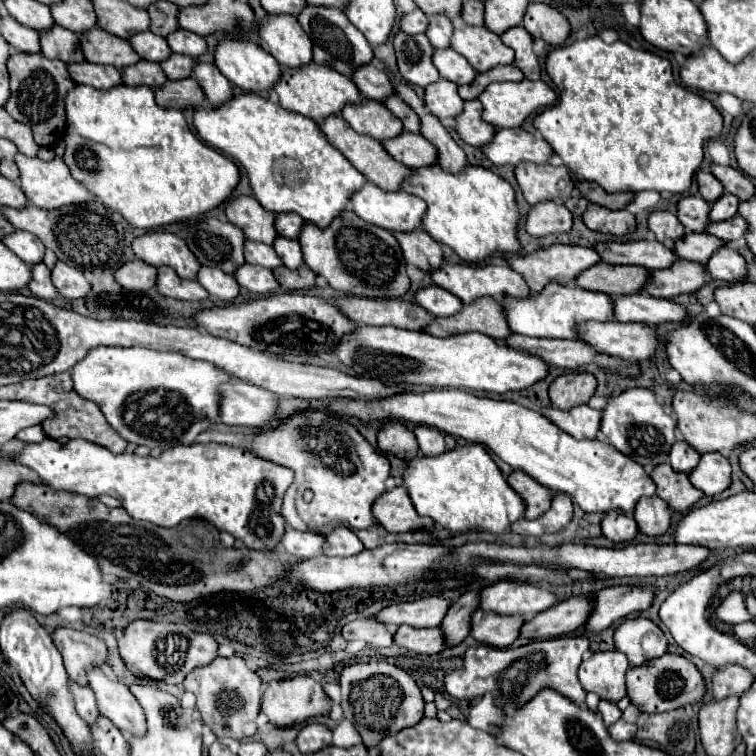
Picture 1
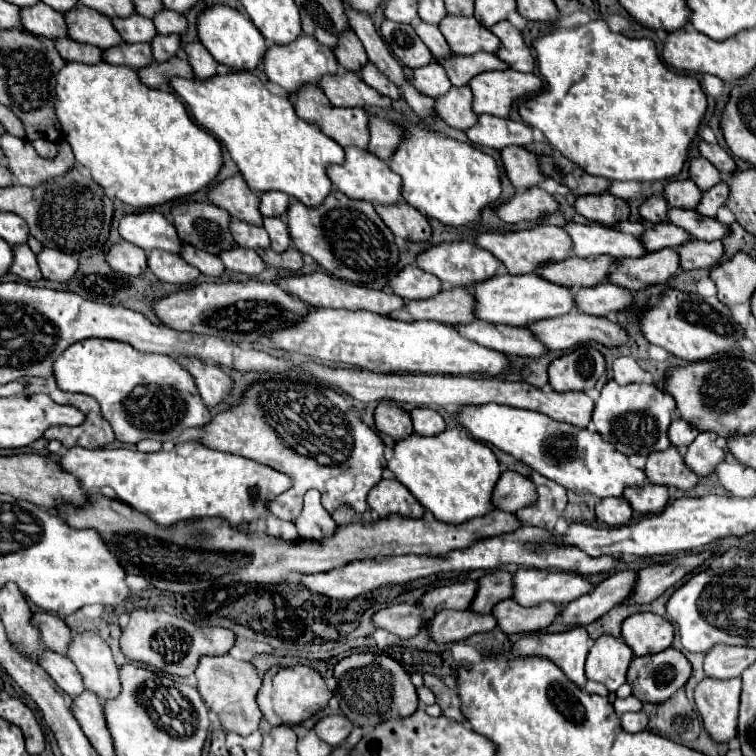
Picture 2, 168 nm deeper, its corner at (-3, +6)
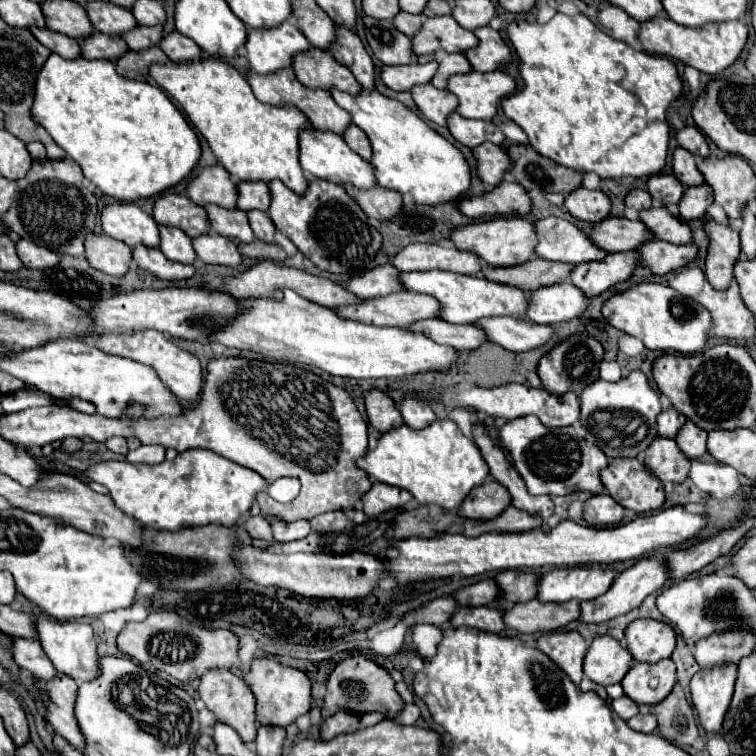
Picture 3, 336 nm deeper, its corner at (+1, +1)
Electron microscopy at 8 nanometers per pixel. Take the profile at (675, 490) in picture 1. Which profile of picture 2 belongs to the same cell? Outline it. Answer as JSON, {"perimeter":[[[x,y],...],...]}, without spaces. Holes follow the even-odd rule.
{"perimeter":[[[669,446],[669,450],[649,454],[647,466],[645,466],[645,476],[653,484],[663,484],[663,486],[675,486],[679,490],[689,490],[695,488],[699,478],[689,470],[683,462],[683,456],[675,446]]]}

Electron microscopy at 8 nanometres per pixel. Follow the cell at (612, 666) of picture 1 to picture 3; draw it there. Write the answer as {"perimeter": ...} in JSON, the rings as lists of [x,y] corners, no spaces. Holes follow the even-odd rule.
{"perimeter":[[[595,637],[583,661],[583,673],[593,683],[607,687],[625,677],[631,667],[631,659],[631,653],[613,637]]]}

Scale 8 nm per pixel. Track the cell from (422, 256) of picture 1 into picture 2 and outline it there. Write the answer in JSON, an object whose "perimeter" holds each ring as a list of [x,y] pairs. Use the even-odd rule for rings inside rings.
{"perimeter":[[[399,202],[397,206],[375,206],[381,220],[393,230],[395,236],[403,240],[427,240],[431,236],[431,226],[427,218],[407,202]]]}

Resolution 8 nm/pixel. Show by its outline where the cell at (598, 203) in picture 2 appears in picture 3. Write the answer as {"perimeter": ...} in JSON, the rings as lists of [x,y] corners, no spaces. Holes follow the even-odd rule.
{"perimeter":[[[579,187],[577,191],[567,195],[565,209],[581,221],[599,223],[609,217],[611,201],[603,191],[589,191],[585,187]]]}

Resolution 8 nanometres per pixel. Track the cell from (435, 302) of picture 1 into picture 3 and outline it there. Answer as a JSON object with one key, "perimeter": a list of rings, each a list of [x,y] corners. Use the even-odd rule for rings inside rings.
{"perimeter":[[[381,265],[371,271],[367,271],[361,277],[353,277],[347,283],[347,289],[363,299],[373,299],[373,297],[385,297],[397,291],[403,291],[401,283],[401,273],[393,265]]]}

